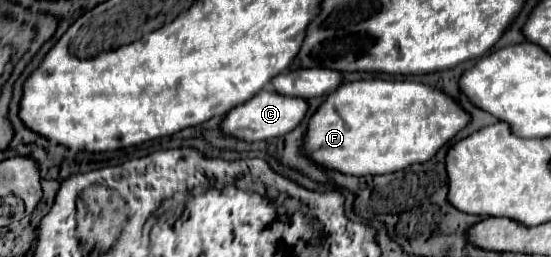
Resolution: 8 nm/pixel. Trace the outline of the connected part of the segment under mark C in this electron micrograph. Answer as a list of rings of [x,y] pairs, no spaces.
[[[261,90],[257,96],[253,96],[249,102],[233,108],[221,128],[225,134],[229,136],[237,136],[237,138],[243,138],[247,142],[255,142],[255,140],[265,140],[265,138],[273,138],[273,136],[281,136],[281,134],[287,134],[291,130],[295,130],[299,126],[299,122],[305,118],[309,110],[309,102],[303,100],[303,98],[297,98],[297,96],[283,96],[283,94],[277,94],[277,92],[271,92],[271,90]]]

